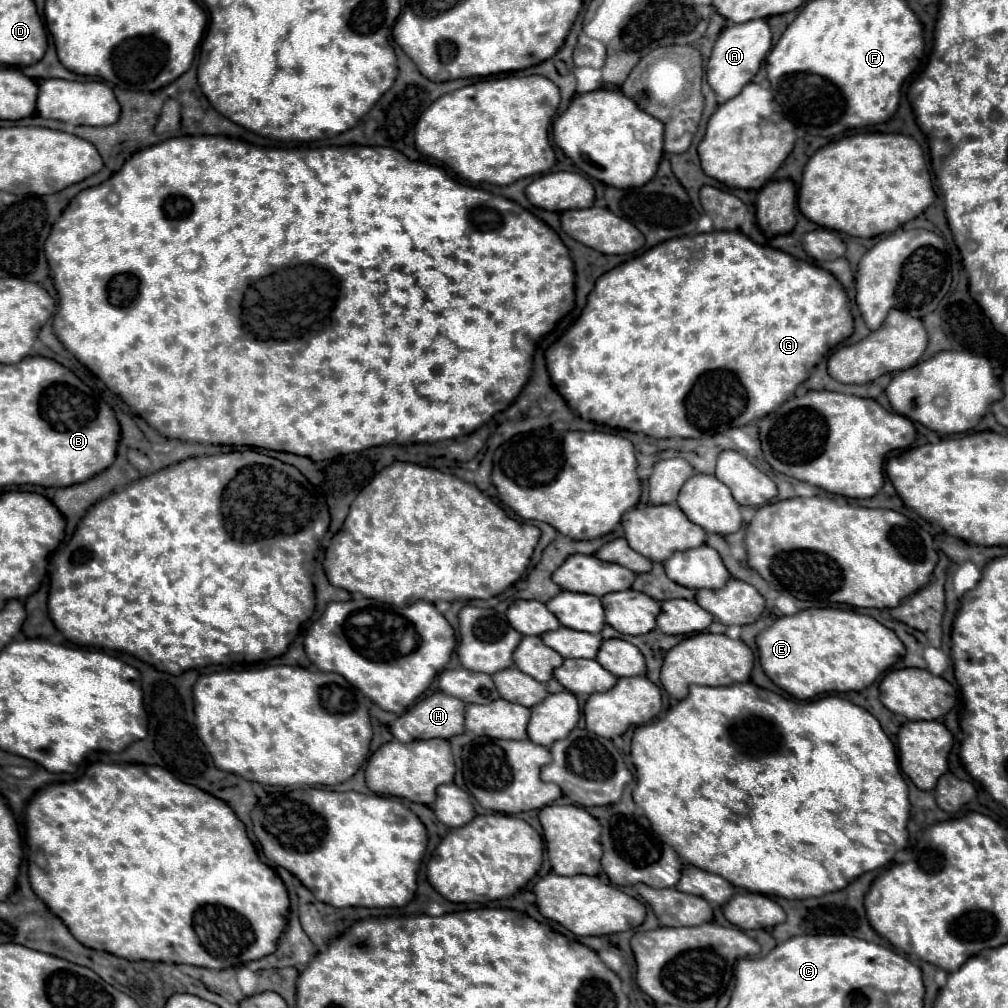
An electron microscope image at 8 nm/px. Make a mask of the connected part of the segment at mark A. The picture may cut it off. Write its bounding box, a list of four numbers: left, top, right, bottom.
[707,20,771,100]

